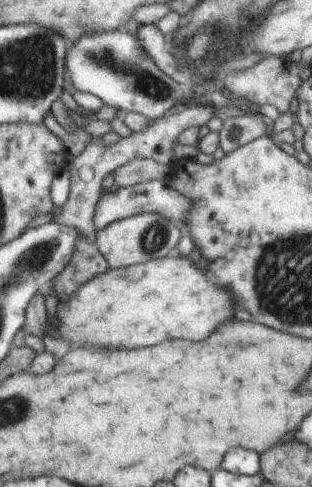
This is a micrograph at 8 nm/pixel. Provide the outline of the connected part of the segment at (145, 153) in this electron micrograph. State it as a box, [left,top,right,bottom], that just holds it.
[51,104,215,239]

